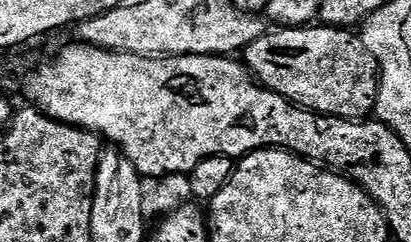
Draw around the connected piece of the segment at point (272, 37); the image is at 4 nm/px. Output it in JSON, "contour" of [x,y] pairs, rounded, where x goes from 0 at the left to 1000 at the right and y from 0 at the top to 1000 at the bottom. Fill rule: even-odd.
{"contour":[[[800,107],[657,124],[594,202],[594,260],[637,360],[662,368],[730,446],[747,446],[752,463],[781,463],[788,479],[825,479],[839,496],[888,496],[908,467],[920,417],[925,302],[905,207],[886,190],[878,145],[861,136],[859,149],[856,136],[859,128],[837,116]]]}

